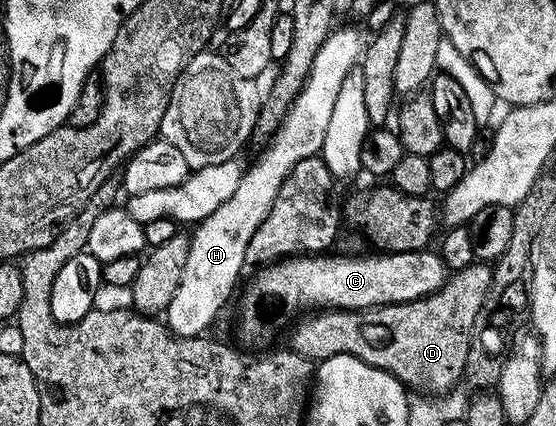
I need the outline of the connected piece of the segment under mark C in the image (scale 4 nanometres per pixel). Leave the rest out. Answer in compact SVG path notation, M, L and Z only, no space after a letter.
M424 250L422 252L387 252L386 254L377 254L381 256L331 256L332 254L308 254L306 256L292 256L286 260L280 260L258 269L259 272L247 284L247 289L243 292L243 297L239 300L239 332L247 340L259 340L267 332L267 320L263 317L263 312L259 309L259 304L284 304L289 311L295 312L298 308L307 308L303 310L330 310L332 308L373 308L380 304L400 304L416 300L422 296L428 296L437 291L443 285L444 280L449 275L449 269L443 265L443 259L439 257L438 251Z

